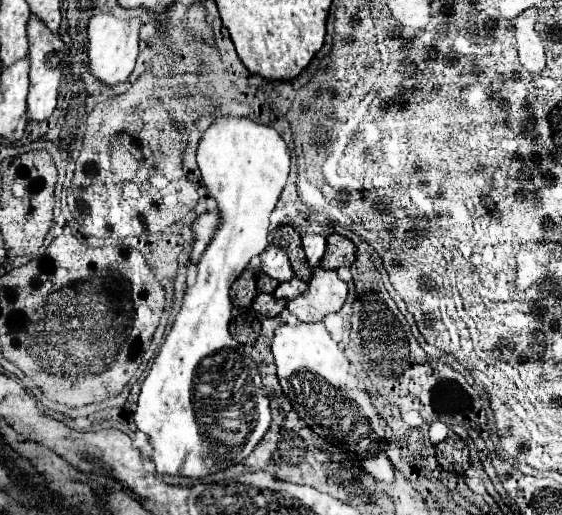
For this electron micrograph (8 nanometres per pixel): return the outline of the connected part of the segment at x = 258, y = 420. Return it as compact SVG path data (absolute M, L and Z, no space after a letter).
M217 116L217 120L203 132L201 140L199 140L199 148L197 148L197 164L199 164L199 170L201 170L201 176L203 176L203 184L207 188L207 192L217 200L217 208L219 208L219 228L215 230L207 250L203 252L203 256L199 258L197 262L197 278L191 286L185 288L185 296L183 296L183 302L181 302L181 310L177 312L175 316L175 322L173 322L173 328L171 332L165 336L165 342L161 344L161 350L159 354L155 356L153 364L151 364L151 370L147 374L147 378L143 380L141 384L141 394L139 394L139 402L137 402L137 410L133 414L135 418L135 424L137 424L137 430L145 432L149 436L149 442L153 446L153 456L151 460L155 462L157 466L157 472L161 474L183 474L183 476L193 476L193 478L201 478L201 476L207 476L211 472L217 472L217 470L223 470L231 464L237 464L241 460L245 460L251 450L257 446L257 442L263 438L263 434L269 430L269 422L271 422L271 410L269 410L269 398L267 398L267 392L263 390L263 384L261 384L261 376L259 376L259 370L257 370L257 364L253 362L253 358L249 354L245 354L245 348L231 338L229 334L229 322L231 322L231 312L233 312L233 300L229 296L229 290L231 290L231 284L237 280L237 276L247 268L247 264L251 262L253 256L259 256L265 248L267 248L267 234L269 234L269 216L281 196L281 190L285 186L285 180L287 180L287 174L289 174L289 150L287 150L287 144L285 140L269 126L263 126L263 124L255 124L247 118L231 118L231 116Z

